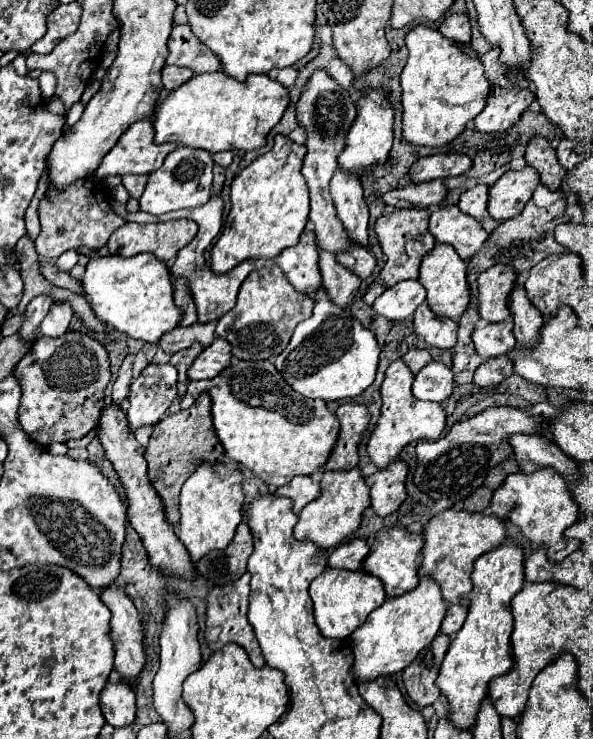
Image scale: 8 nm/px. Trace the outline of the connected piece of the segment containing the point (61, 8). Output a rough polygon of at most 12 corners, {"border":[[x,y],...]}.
{"border":[[80,3],[58,5],[30,51],[50,53],[80,23]]}

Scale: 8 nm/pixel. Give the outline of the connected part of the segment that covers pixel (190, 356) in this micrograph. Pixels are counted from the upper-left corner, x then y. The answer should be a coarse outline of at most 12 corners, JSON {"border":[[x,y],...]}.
{"border":[[204,345],[174,353],[170,363],[178,369],[178,395],[186,393],[188,367]]}

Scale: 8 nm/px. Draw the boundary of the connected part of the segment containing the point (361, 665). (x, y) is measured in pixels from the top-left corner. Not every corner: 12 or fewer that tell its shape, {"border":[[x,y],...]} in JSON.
{"border":[[440,585],[386,599],[352,633],[358,681],[406,669],[446,617]]}

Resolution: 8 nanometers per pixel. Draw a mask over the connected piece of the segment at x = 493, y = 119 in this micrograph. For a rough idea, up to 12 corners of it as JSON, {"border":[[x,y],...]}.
{"border":[[500,47],[482,57],[492,85],[484,111],[474,119],[482,133],[518,123],[536,99],[528,79],[500,63]]}

